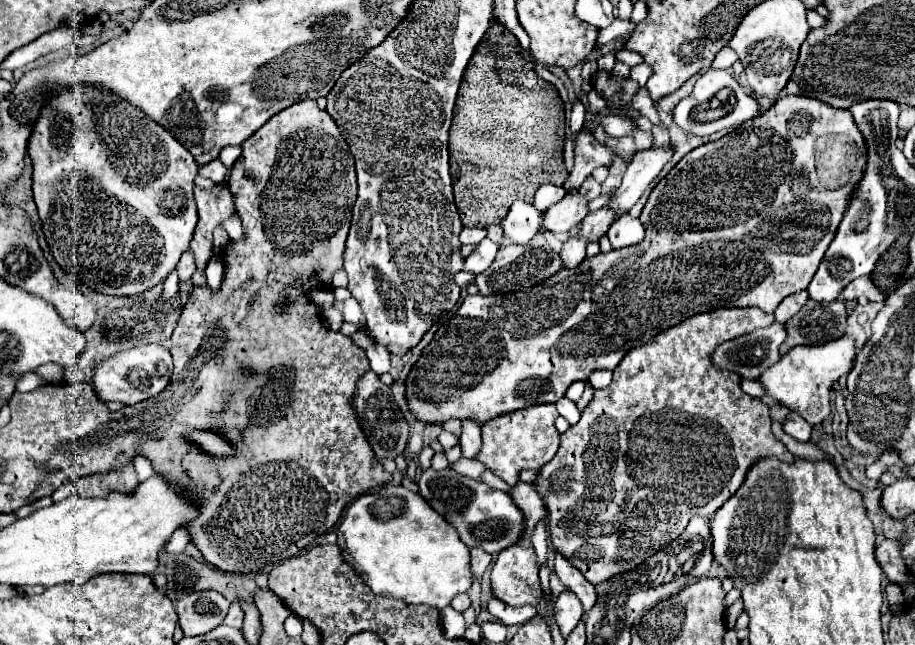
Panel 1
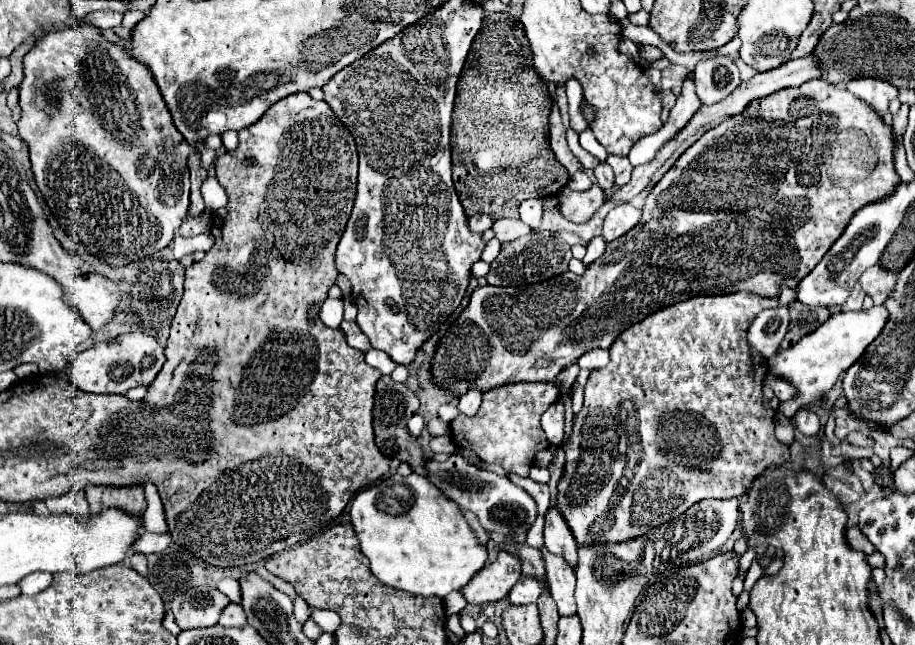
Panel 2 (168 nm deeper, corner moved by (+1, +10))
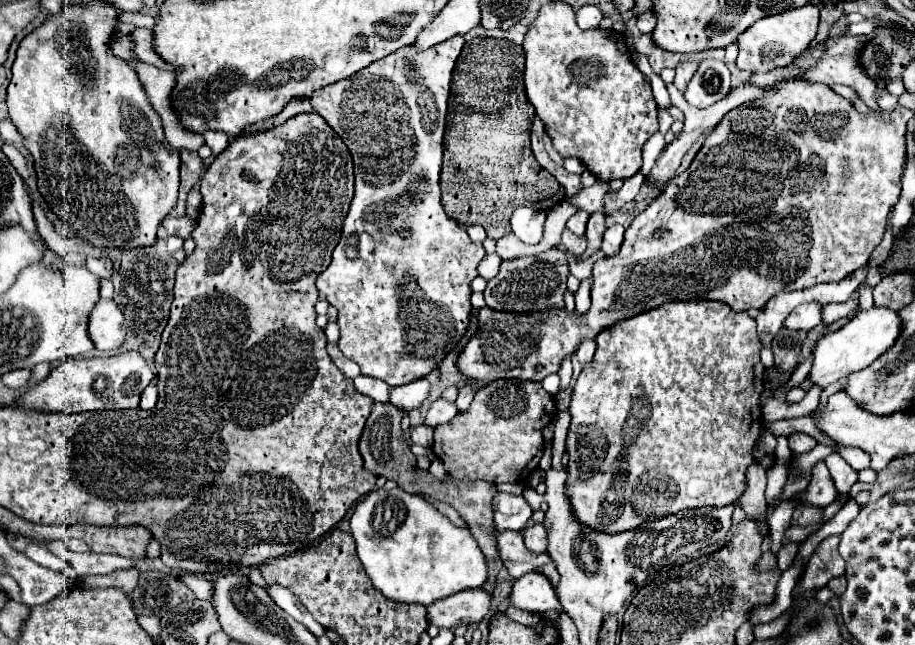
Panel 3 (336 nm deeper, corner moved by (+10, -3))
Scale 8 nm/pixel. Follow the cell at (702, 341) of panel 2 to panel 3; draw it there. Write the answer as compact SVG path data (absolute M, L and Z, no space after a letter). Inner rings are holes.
M690 301L690 303L666 303L666 307L654 307L654 311L644 311L626 323L614 323L610 331L604 331L596 339L596 353L592 363L582 365L580 377L574 385L574 395L570 401L570 429L566 437L568 463L568 495L574 507L576 519L592 529L606 533L630 531L644 521L662 519L666 515L678 513L682 509L694 507L724 507L734 503L746 489L746 469L756 463L752 457L752 447L762 433L762 413L760 413L760 393L764 389L764 367L760 361L760 343L756 333L756 321L748 313L736 313L722 301Z

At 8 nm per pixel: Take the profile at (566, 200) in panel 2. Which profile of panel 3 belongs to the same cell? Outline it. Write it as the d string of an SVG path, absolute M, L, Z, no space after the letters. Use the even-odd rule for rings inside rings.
M576 211L576 213L568 219L566 227L568 227L572 233L576 233L576 235L582 237L584 231L586 231L586 221L588 221L588 217L590 217L588 211Z

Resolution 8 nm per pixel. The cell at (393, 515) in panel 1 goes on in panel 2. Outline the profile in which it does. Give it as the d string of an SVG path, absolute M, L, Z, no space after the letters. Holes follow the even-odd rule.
M415 472L409 476L393 474L373 488L357 492L349 514L373 576L409 594L445 598L449 592L467 586L487 560L487 548L479 544L459 506Z

